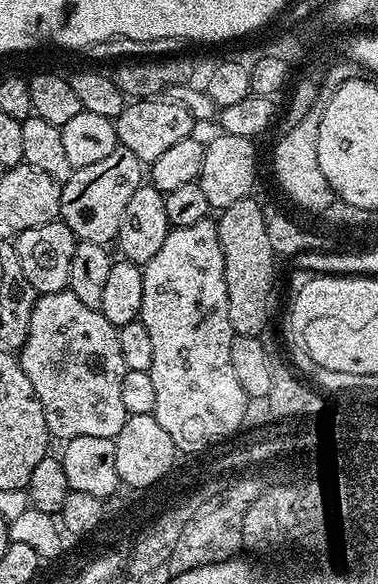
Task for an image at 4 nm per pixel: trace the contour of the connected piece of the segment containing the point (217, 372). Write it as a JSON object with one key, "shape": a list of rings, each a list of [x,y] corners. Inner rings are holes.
{"shape":[[[204,219],[189,227],[175,227],[161,243],[161,251],[153,255],[143,270],[141,311],[139,320],[153,339],[153,367],[150,374],[157,394],[154,417],[165,427],[180,454],[204,452],[222,437],[235,433],[247,413],[249,398],[237,383],[233,359],[229,359],[231,344],[236,339],[235,328],[229,323],[229,303],[225,287],[225,259],[221,251],[219,226],[214,220]]]}

